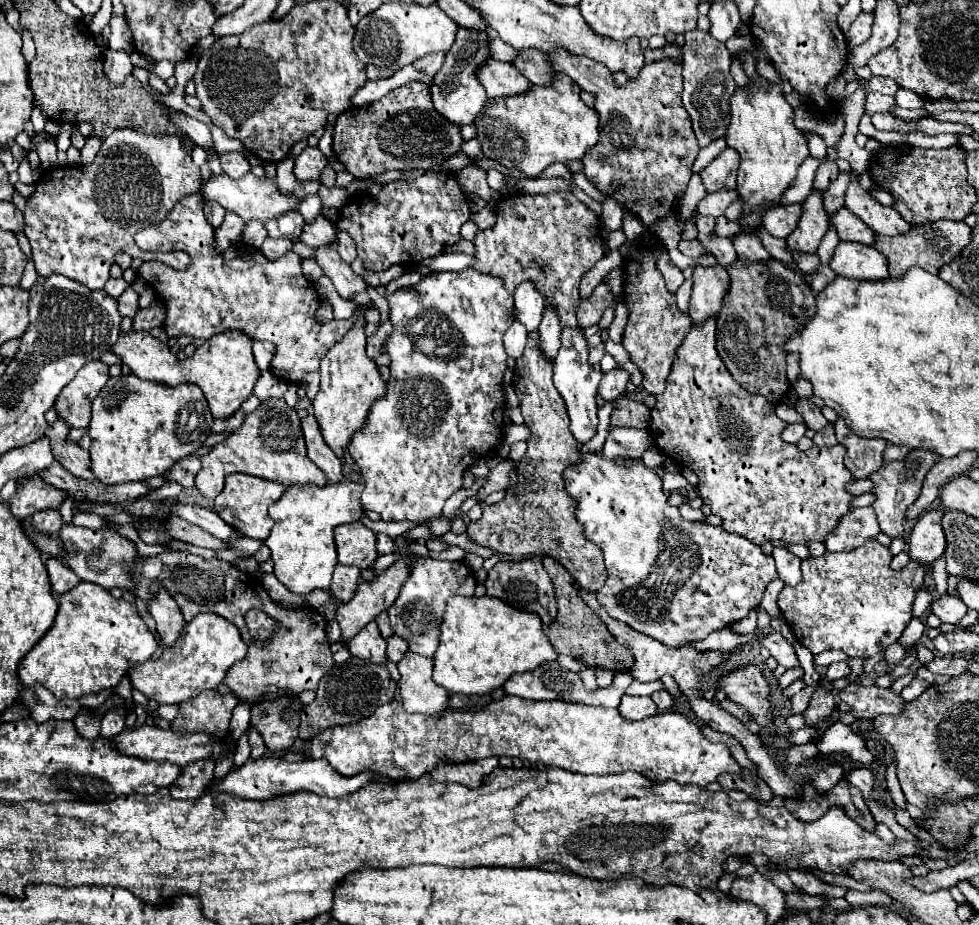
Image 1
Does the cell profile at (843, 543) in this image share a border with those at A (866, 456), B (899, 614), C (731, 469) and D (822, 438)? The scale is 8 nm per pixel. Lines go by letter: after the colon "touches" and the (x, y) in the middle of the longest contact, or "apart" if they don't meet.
A: apart
B: touches (852, 548)
C: touches (836, 524)
D: apart

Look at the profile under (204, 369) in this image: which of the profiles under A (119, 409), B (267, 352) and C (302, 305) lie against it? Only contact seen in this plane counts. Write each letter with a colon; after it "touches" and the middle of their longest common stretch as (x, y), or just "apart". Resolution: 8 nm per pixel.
A: touches (178, 384)
B: touches (254, 358)
C: touches (228, 330)

